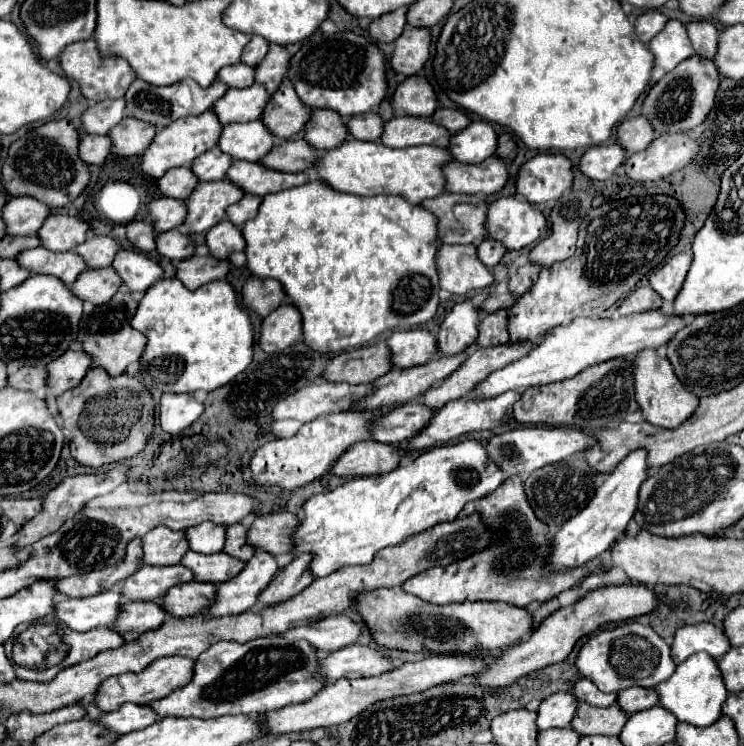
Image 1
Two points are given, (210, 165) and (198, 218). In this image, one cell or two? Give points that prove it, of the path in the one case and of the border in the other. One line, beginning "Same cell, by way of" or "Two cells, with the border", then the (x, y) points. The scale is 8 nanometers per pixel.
Two cells, with the border (200, 182), (220, 181), (221, 179), (226, 178)

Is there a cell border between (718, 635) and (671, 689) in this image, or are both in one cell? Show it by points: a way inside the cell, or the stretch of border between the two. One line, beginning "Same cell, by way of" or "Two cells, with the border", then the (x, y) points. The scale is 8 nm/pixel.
Two cells, with the border (676, 665), (683, 663), (691, 655), (700, 652), (707, 652), (708, 656), (718, 660)

